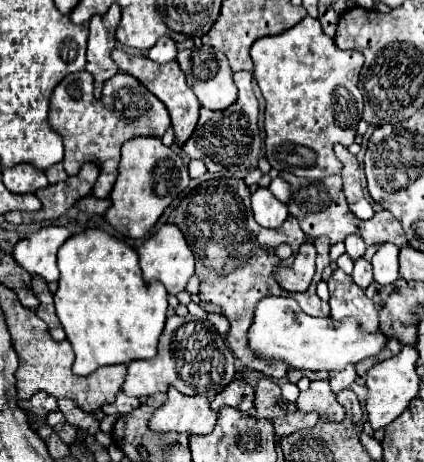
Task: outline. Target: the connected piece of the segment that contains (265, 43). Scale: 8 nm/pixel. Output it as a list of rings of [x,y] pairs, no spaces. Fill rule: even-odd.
[[[304,18],[302,22],[298,22],[294,28],[282,32],[282,34],[276,34],[276,36],[266,36],[266,38],[258,38],[258,42],[252,44],[250,48],[250,56],[254,60],[254,78],[262,90],[262,96],[266,98],[266,120],[264,120],[264,130],[266,130],[266,158],[270,160],[272,168],[276,170],[288,170],[296,176],[302,176],[302,178],[312,178],[312,180],[322,180],[326,176],[332,176],[332,174],[340,174],[342,170],[342,162],[336,158],[332,146],[336,142],[340,144],[346,144],[350,146],[354,142],[354,136],[356,136],[356,126],[358,122],[362,120],[362,94],[358,90],[358,74],[360,74],[360,68],[364,64],[364,56],[354,52],[354,50],[340,50],[334,40],[330,36],[324,34],[318,18]]]

